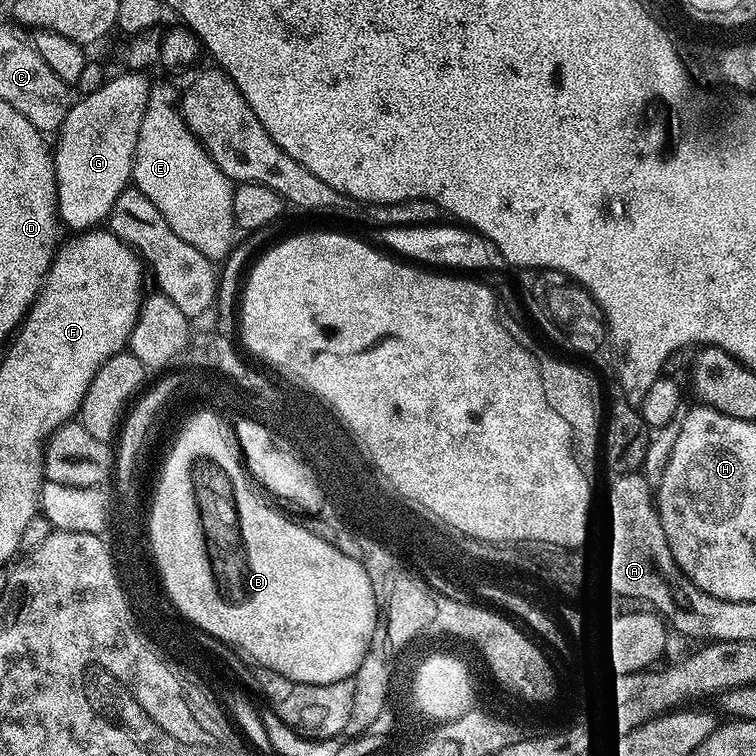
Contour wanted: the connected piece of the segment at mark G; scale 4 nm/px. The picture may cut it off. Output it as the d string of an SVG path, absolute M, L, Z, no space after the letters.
M124 70L124 73L112 78L109 77L104 84L93 94L86 95L77 99L69 107L66 118L63 120L62 127L59 128L56 138L58 138L57 144L54 144L53 160L55 162L55 180L56 180L56 207L59 221L64 223L75 232L85 232L95 229L98 225L101 225L108 217L110 210L114 206L114 202L118 200L121 194L125 191L131 183L133 158L137 150L138 132L141 130L142 118L145 117L145 111L148 108L148 104L152 99L152 93L150 93L150 80L147 77L148 74L140 70Z

